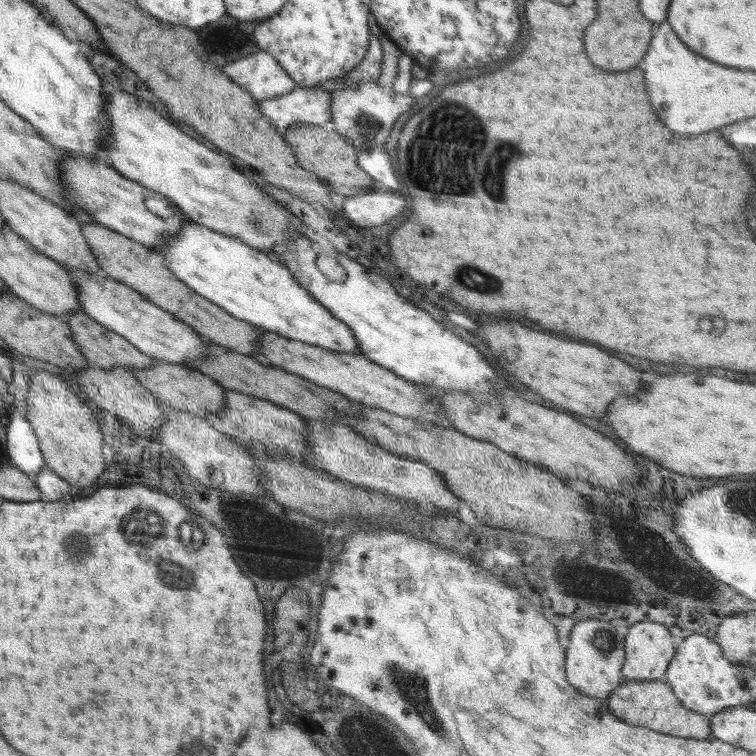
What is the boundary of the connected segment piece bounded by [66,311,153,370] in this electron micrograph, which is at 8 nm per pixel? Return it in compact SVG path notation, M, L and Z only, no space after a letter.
M83 311L70 313L66 320L71 329L72 341L75 342L76 349L84 355L88 364L95 367L111 370L112 368L149 368L153 364L153 358L137 350L128 340L125 340L120 334L98 324L93 318L90 318Z

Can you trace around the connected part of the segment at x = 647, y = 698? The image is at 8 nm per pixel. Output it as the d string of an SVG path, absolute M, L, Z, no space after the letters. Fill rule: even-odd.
M663 678L651 681L626 681L618 685L606 700L610 712L630 725L640 725L670 736L704 740L711 733L711 720L688 710Z

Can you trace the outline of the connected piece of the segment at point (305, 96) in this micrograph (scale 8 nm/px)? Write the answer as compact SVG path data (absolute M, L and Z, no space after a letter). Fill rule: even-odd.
M300 87L288 94L259 101L258 107L262 115L268 117L268 122L282 133L298 123L329 126L332 118L330 98L332 93L320 87Z

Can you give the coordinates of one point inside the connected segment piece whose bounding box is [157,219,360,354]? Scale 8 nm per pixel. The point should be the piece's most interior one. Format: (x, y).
(245, 282)

